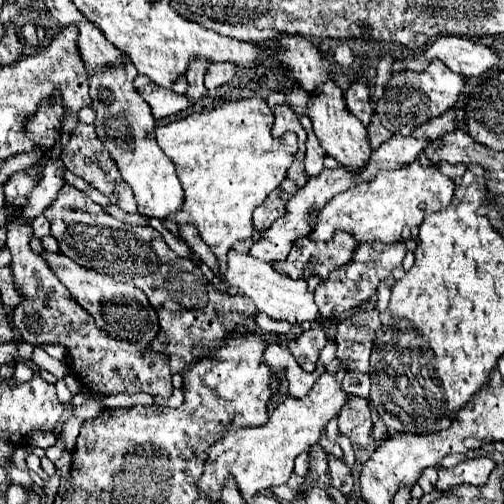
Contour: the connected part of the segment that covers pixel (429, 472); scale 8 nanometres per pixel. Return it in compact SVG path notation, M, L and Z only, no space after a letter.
M428 467L424 469L417 483L424 493L429 493L435 489L438 474L435 467Z

